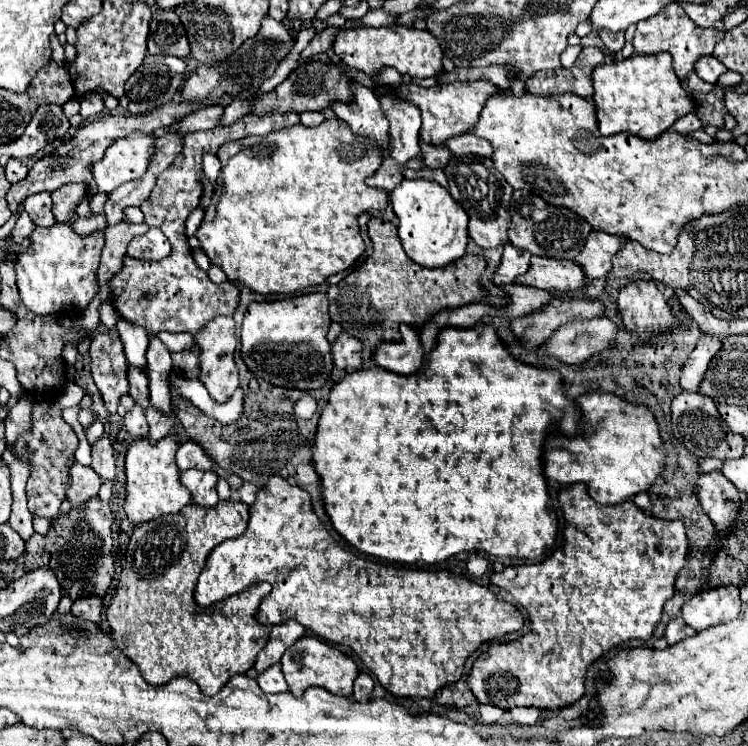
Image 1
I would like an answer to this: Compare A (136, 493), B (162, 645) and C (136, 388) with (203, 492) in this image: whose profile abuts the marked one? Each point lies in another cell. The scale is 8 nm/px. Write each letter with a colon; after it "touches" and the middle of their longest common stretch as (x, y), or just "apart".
A: touches (185, 487)
B: touches (204, 506)
C: apart

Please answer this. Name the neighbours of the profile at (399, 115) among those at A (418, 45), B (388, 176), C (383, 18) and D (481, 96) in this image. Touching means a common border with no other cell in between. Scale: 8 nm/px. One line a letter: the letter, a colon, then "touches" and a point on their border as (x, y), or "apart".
A: apart
B: touches (395, 160)
C: apart
D: touches (417, 108)

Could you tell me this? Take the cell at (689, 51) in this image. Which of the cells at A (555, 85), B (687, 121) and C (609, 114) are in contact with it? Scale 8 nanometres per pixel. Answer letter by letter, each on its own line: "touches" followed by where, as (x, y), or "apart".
A: apart
B: apart
C: touches (670, 57)

